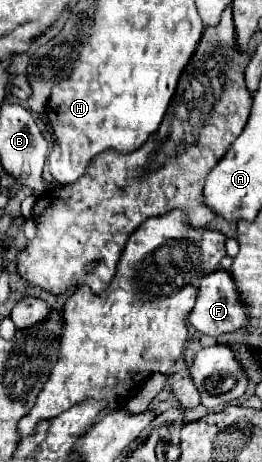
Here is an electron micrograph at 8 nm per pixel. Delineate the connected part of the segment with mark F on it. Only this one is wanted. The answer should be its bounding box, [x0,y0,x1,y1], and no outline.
[188,271,246,335]

